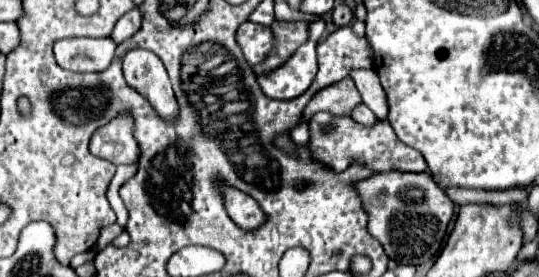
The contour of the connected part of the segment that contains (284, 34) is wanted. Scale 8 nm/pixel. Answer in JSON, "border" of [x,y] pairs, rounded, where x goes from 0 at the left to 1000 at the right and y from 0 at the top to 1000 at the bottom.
{"border":[[[553,72],[553,79],[508,79],[505,108],[508,108],[508,173],[501,188],[501,202],[486,224],[471,238],[475,267],[497,267],[508,260],[512,245],[519,245],[519,231],[527,231],[534,217],[534,202],[542,202],[542,188],[549,188],[549,173],[557,173],[557,159],[564,159],[564,137],[571,130],[571,87],[568,72]]]}

